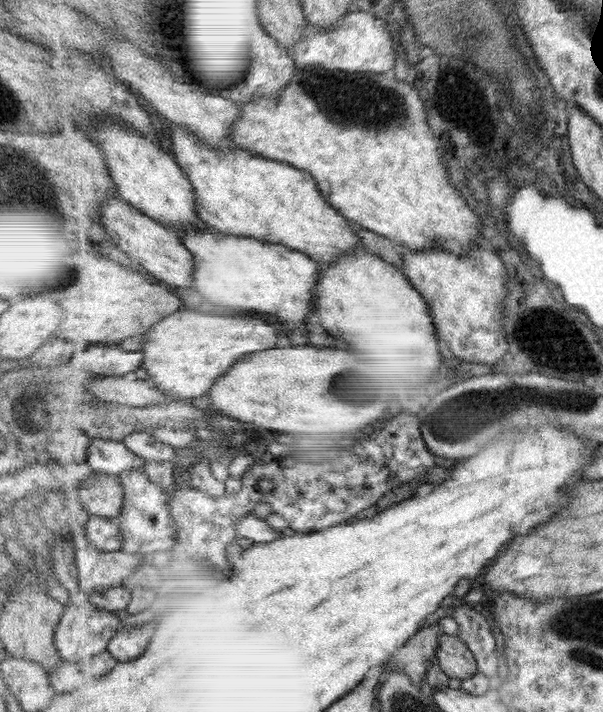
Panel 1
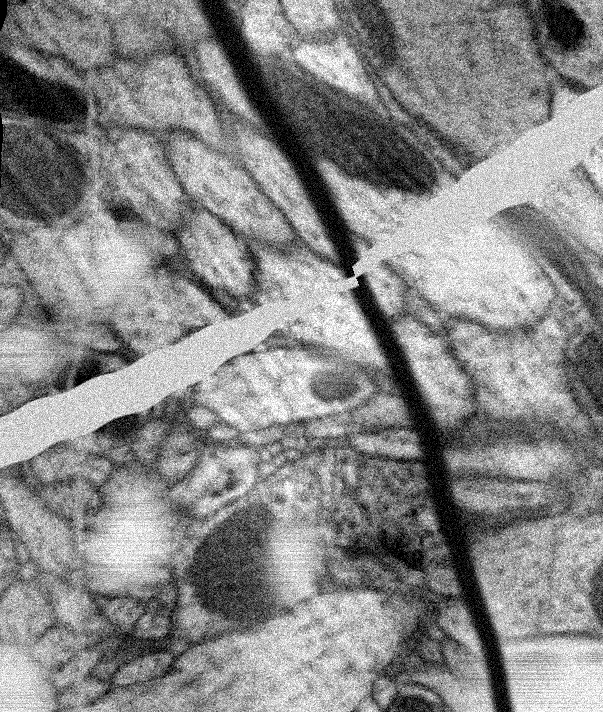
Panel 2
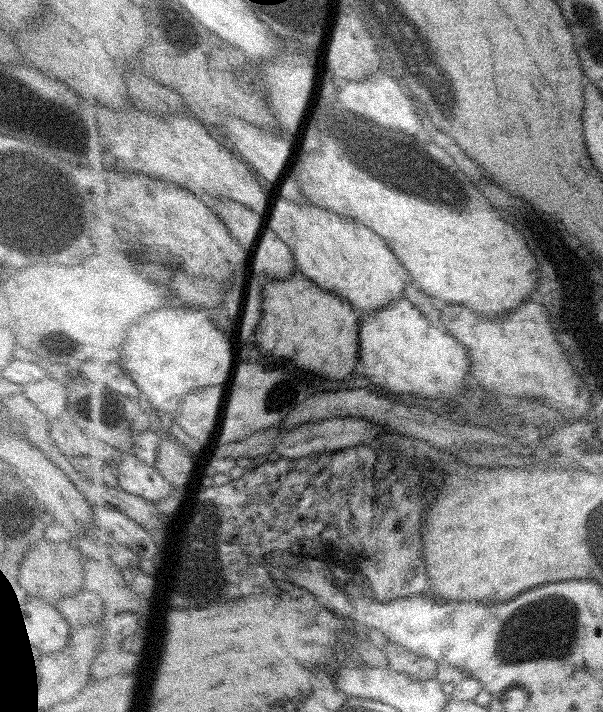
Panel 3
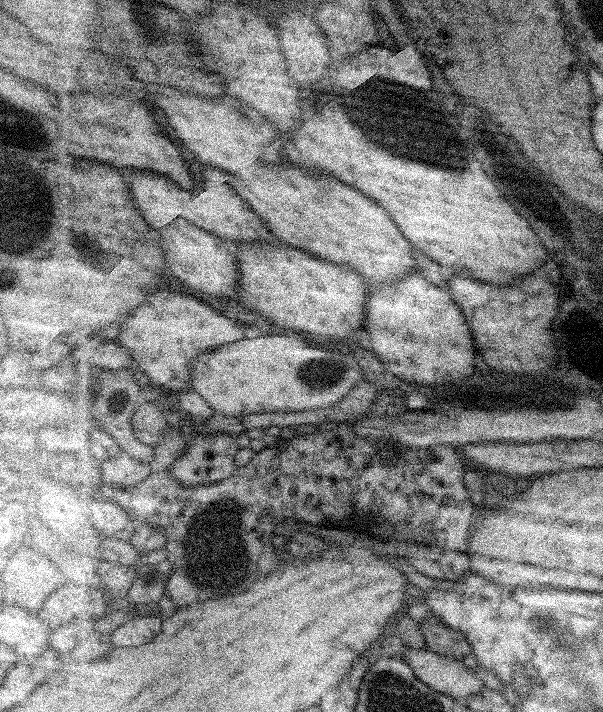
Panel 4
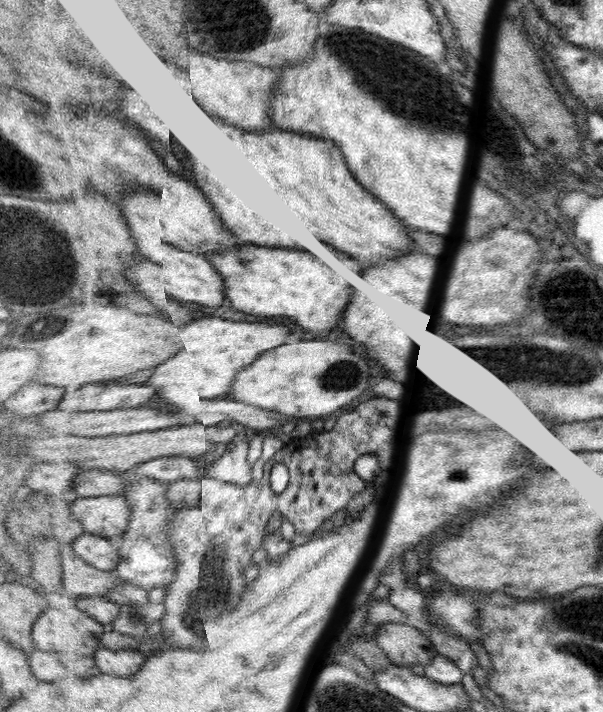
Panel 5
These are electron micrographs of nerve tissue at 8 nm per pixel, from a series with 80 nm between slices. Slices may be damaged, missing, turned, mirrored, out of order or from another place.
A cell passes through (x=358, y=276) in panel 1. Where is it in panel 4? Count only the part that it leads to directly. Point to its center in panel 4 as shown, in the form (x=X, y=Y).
(x=419, y=332)

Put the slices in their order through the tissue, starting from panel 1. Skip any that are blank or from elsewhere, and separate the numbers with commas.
1, 5, 4, 2, 3

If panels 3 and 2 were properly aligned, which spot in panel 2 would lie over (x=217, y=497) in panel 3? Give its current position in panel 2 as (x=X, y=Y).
(x=275, y=486)

